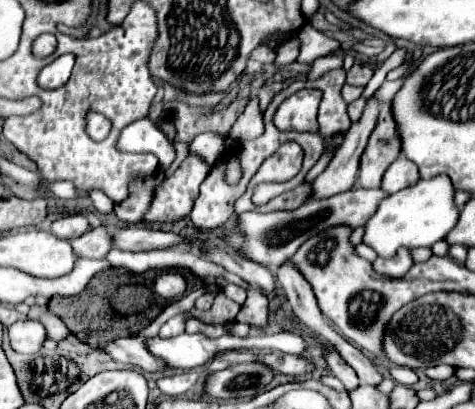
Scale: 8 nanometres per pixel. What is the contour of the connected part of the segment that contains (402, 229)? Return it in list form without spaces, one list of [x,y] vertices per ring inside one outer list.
[[[435,175],[433,179],[421,179],[419,183],[389,195],[375,215],[365,223],[363,241],[371,245],[379,257],[393,257],[399,247],[431,247],[445,239],[457,225],[459,209],[455,205],[455,187],[449,175]]]

